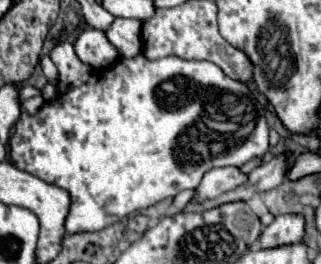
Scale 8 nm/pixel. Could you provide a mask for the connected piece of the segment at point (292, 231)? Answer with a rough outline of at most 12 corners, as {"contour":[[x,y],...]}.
{"contour":[[276,216],[260,234],[260,248],[298,244],[304,218]]}

